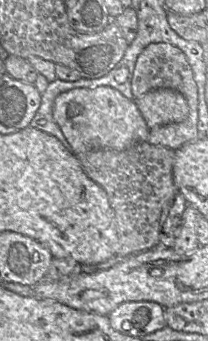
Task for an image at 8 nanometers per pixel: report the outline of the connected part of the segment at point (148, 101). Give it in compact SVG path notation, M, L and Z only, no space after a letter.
M153 89L133 100L149 129L181 122L189 113L185 97L173 89Z

